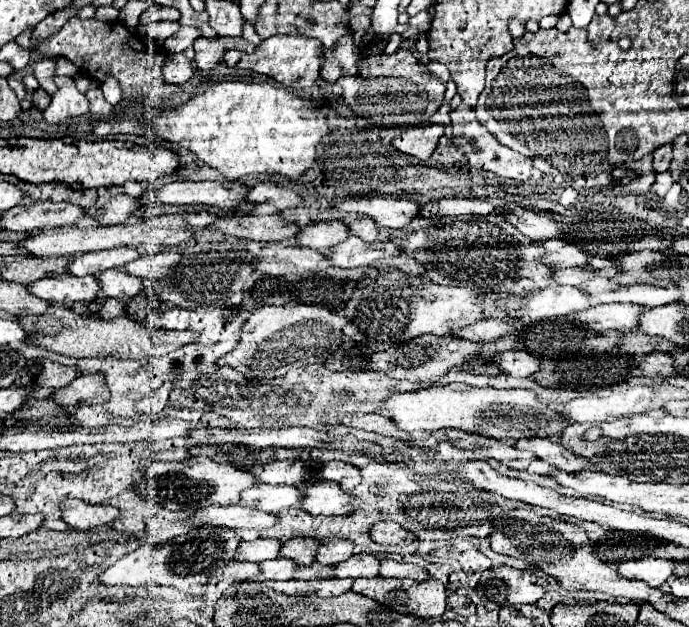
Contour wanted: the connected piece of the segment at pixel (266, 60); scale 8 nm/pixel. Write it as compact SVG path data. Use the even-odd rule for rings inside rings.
M275 35L275 37L261 41L261 45L257 47L255 53L247 55L241 51L227 51L223 61L229 67L239 67L245 71L267 75L267 77L275 79L277 83L281 83L283 87L305 89L305 87L311 87L319 79L319 71L323 65L321 55L323 55L321 41L305 39L305 37L279 37L279 35Z

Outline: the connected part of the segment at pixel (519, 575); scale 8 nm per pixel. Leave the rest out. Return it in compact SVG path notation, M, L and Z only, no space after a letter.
M513 569L513 571L507 571L505 575L507 575L507 581L511 581L507 583L507 591L511 593L511 599L507 599L507 603L483 603L485 609L493 611L507 605L537 603L545 595L545 589L531 581L531 573L527 569Z

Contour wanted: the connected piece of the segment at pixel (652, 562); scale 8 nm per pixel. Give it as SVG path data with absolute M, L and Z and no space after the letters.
M633 559L617 565L617 573L625 579L637 579L649 587L663 585L673 575L673 563L669 559Z

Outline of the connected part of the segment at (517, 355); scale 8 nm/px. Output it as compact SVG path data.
M505 351L499 355L499 367L511 377L531 377L539 369L539 361L527 351Z

